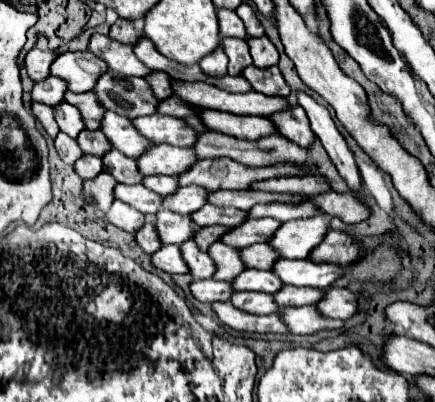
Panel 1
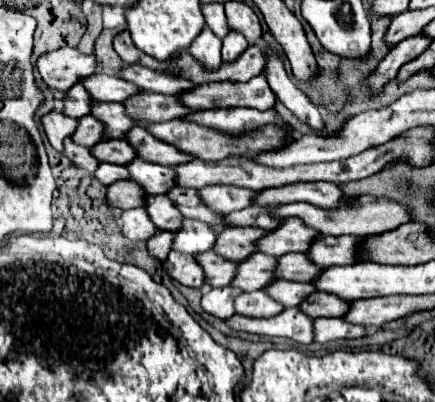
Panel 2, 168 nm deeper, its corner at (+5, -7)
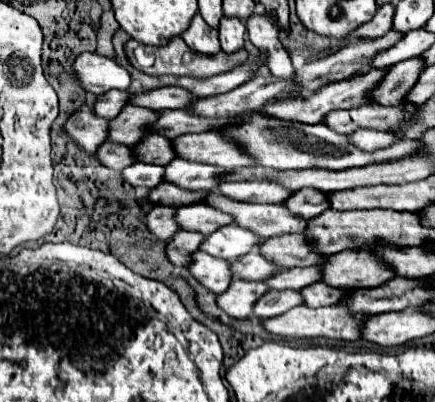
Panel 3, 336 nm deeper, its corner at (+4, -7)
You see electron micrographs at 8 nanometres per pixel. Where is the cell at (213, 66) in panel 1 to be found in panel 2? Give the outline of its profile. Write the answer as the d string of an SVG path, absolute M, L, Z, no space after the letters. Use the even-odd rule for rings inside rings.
M209 27L199 33L199 37L191 43L189 51L195 59L199 59L199 63L203 63L203 67L207 67L207 71L215 71L215 67L221 65L221 39L215 37Z

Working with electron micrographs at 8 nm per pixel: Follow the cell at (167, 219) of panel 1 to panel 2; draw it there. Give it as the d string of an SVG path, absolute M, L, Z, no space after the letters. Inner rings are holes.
M183 219L183 231L175 233L173 249L179 253L209 251L215 243L215 231L197 219Z

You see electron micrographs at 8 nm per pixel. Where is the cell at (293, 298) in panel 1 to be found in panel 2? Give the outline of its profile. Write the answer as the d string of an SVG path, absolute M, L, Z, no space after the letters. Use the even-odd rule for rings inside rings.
M317 291L315 295L309 295L299 305L299 309L307 311L307 315L311 315L311 317L339 317L339 315L347 313L349 301L343 301L331 293L319 293Z

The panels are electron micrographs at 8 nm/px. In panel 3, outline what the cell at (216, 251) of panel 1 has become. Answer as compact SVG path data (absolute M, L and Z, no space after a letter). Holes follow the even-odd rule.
M320 267L284 269L284 271L280 271L278 275L274 275L272 279L266 279L266 281L272 289L296 289L296 291L300 291L300 289L312 285L312 283L322 281L322 269Z

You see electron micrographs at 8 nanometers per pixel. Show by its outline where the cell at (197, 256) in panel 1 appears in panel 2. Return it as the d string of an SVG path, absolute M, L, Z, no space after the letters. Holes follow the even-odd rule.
M213 251L199 253L195 259L199 259L199 265L207 275L207 283L203 283L207 287L225 287L235 277L235 261L227 261Z

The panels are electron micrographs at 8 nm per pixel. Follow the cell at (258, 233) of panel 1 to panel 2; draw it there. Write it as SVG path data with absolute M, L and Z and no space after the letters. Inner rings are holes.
M293 217L283 219L283 223L275 231L269 231L267 235L263 235L263 239L259 241L259 251L273 257L279 257L291 251L307 251L315 235L317 231L313 231L311 227L305 227L301 219L293 219Z

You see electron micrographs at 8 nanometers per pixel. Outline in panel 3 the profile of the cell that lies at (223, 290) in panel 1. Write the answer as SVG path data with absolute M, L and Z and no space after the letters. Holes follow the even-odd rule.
M234 279L222 295L218 295L218 307L236 319L246 319L252 315L252 307L260 295L268 293L270 287L262 281Z

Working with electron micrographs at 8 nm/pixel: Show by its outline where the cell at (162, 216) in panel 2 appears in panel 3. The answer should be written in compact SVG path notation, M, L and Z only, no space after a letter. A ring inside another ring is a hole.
M194 203L194 205L178 207L176 221L180 223L182 229L198 231L202 235L210 235L212 231L234 223L234 219L228 213L218 211L206 203Z

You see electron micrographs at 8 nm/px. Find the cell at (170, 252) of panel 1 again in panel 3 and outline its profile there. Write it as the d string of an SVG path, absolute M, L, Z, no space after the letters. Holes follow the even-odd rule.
M196 251L196 255L192 257L194 261L188 265L188 269L204 287L208 287L214 293L224 293L230 287L230 281L234 275L226 259L212 257L204 251Z

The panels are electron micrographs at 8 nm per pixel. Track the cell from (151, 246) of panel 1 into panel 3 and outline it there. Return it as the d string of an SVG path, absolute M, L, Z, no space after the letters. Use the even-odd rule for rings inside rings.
M178 231L174 235L174 239L168 243L166 253L176 267L186 267L188 263L192 263L192 253L196 253L200 249L202 241L204 241L204 235L200 235L200 233Z

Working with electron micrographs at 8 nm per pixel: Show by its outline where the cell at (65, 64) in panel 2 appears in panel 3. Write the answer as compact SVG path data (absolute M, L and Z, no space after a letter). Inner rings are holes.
M98 53L78 55L74 61L74 73L78 75L78 83L94 95L102 95L110 89L128 89L132 81L124 67Z

